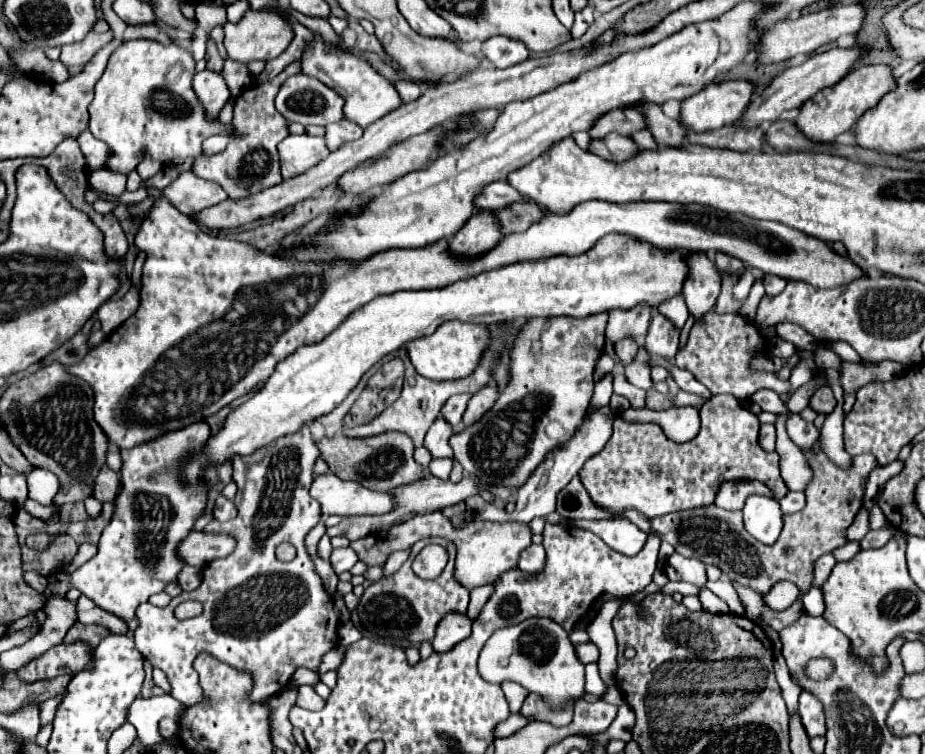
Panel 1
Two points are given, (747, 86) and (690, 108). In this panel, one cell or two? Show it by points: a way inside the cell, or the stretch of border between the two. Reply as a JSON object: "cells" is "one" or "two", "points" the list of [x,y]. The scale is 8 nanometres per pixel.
{"cells":"one","points":[[741,100],[721,103],[699,110]]}

